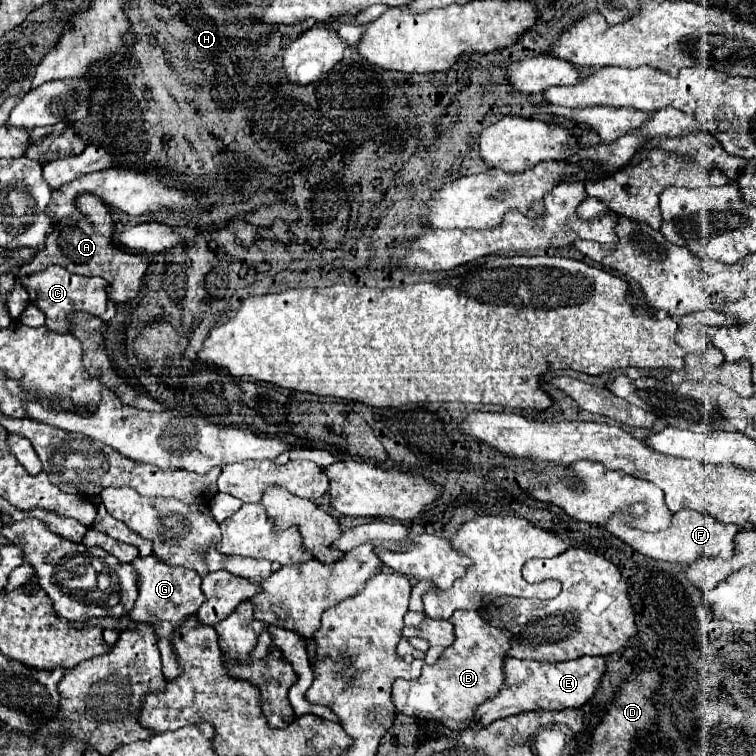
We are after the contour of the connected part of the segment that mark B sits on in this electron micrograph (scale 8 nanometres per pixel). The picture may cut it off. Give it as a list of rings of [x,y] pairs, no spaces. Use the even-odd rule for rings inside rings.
[[[456,611],[450,623],[454,625],[456,645],[446,649],[434,665],[424,665],[418,679],[398,679],[392,687],[392,701],[398,713],[432,719],[452,731],[462,731],[470,729],[468,723],[474,723],[476,707],[500,693],[506,679],[504,659],[510,649],[512,633],[492,627],[478,611]]]

